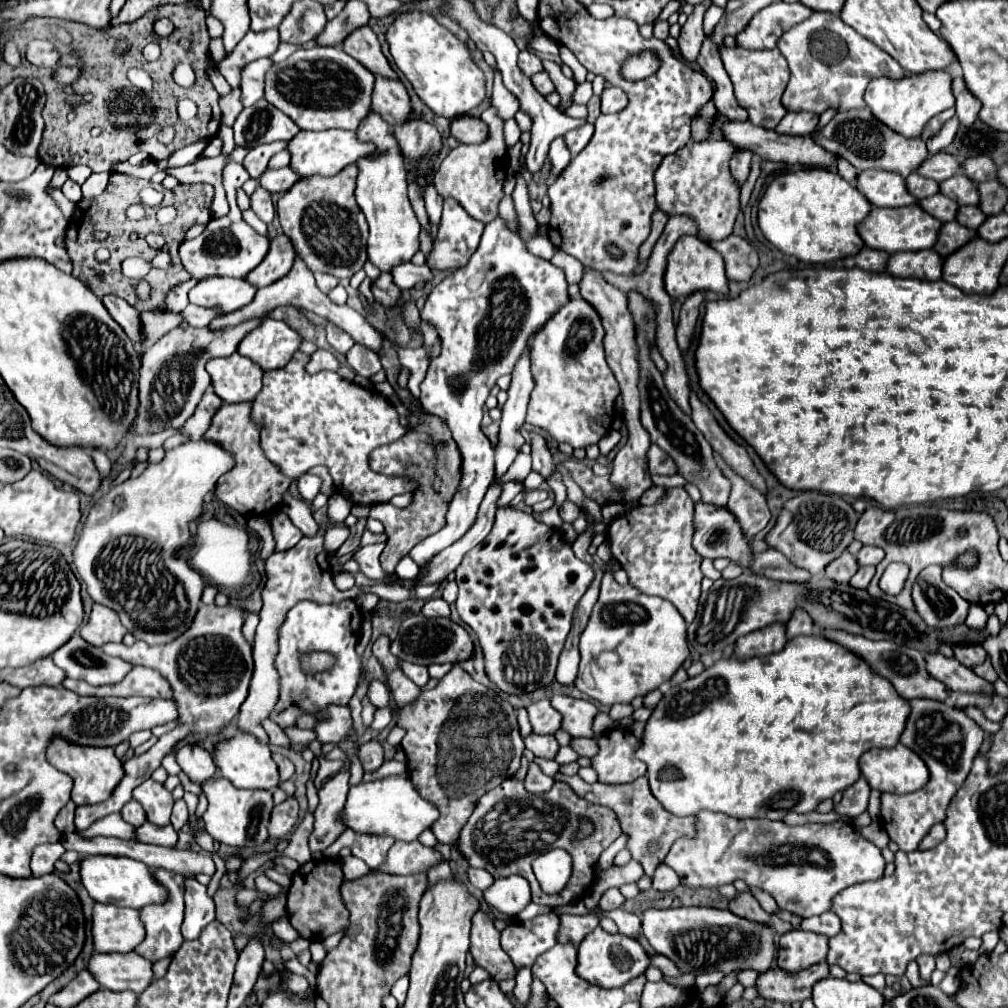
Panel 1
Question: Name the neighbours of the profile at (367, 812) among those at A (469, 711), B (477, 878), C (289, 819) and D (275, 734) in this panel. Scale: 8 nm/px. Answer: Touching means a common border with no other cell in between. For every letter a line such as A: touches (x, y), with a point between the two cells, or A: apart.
A: touches (425, 798)
B: apart
C: apart
D: apart

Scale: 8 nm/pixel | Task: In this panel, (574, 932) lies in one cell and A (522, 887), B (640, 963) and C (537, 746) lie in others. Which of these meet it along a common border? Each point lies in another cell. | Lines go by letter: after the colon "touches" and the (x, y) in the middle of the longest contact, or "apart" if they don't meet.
A: apart
B: touches (586, 934)
C: apart

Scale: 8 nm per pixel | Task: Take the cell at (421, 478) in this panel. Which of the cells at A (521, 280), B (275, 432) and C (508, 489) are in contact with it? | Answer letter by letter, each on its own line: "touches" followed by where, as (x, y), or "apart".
A: touches (460, 470)
B: touches (388, 474)
C: apart

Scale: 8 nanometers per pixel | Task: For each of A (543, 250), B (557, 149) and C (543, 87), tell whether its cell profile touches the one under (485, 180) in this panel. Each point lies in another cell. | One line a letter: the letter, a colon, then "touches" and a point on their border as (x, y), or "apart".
A: apart
B: apart
C: apart

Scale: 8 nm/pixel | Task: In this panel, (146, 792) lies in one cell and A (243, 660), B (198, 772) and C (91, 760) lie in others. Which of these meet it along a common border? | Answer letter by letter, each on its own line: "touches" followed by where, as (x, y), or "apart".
A: touches (137, 786)
B: apart
C: apart

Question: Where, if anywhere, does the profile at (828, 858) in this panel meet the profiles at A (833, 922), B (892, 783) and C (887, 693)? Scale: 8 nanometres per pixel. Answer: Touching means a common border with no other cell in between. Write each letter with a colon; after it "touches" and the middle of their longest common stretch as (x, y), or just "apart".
A: touches (816, 914)
B: apart
C: touches (737, 817)

